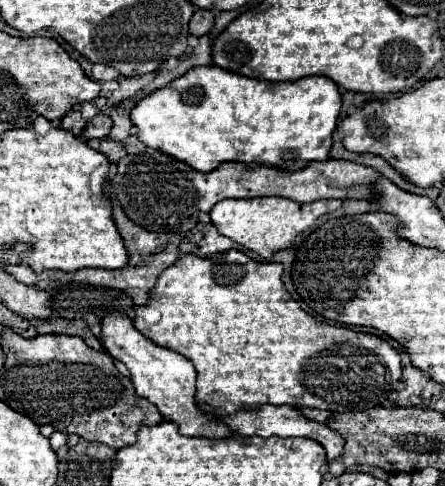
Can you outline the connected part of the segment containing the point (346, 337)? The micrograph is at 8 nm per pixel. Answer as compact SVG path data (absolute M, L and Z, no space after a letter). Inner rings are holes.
M230 249L228 253L218 255L216 259L202 259L198 255L182 255L174 265L170 265L166 271L158 275L156 287L148 293L148 303L134 307L134 327L152 339L154 343L168 347L186 359L192 361L196 369L196 405L212 415L230 415L242 409L256 409L258 405L290 405L290 407L316 407L316 409L328 409L328 411L364 411L372 407L388 407L390 405L390 395L394 393L394 385L400 381L402 375L402 365L396 349L392 349L384 339L370 335L370 333L360 333L352 331L348 327L340 325L330 325L316 321L312 315L300 309L300 305L286 293L282 281L282 265L280 263L258 263L252 257L248 257L242 251Z

